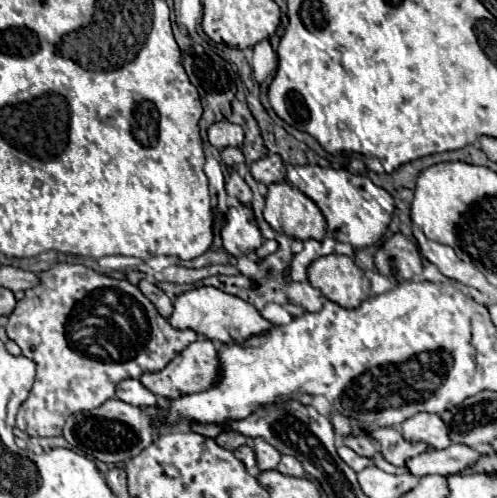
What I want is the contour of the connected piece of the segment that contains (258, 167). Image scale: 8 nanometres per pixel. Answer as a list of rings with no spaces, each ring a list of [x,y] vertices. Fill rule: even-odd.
[[[267,155],[251,164],[251,174],[257,182],[263,182],[265,186],[269,186],[273,182],[283,182],[285,173],[283,168],[281,170],[281,165],[283,165],[283,161],[279,155]]]

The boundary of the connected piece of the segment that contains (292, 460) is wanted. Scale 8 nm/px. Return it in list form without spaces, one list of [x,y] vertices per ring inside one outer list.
[[[281,456],[281,462],[279,462],[277,470],[281,474],[287,474],[287,476],[297,476],[297,478],[305,476],[305,470],[303,470],[301,462],[295,456]]]

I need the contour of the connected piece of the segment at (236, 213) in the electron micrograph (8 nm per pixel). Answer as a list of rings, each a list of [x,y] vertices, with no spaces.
[[[239,204],[227,210],[221,238],[223,238],[223,248],[231,256],[243,256],[263,244],[263,236],[251,206]]]

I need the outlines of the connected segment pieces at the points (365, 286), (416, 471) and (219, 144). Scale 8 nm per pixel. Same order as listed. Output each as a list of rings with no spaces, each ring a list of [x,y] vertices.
[[[343,254],[317,258],[309,266],[309,284],[343,308],[359,306],[369,294],[369,280],[363,270]]]
[[[451,444],[443,450],[433,450],[427,454],[419,454],[407,462],[407,468],[413,476],[427,476],[427,474],[455,474],[471,468],[479,458],[481,452],[465,446],[465,444]]]
[[[221,120],[221,122],[213,122],[207,130],[209,142],[217,148],[223,150],[227,146],[241,146],[243,142],[243,128],[237,124],[231,124],[229,120]]]

